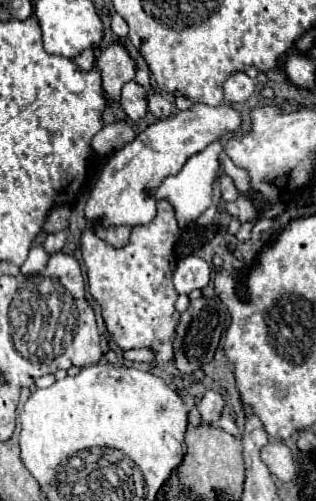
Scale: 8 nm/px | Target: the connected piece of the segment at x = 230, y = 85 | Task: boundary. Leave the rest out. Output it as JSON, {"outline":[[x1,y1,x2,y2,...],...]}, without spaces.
{"outline":[[233,73,223,85,225,103,245,103,253,93,255,81,249,79,245,73]]}

